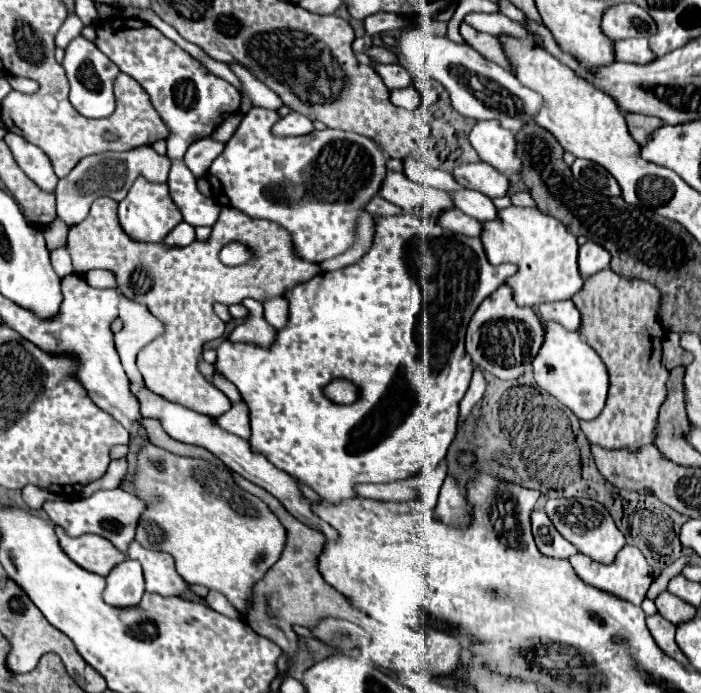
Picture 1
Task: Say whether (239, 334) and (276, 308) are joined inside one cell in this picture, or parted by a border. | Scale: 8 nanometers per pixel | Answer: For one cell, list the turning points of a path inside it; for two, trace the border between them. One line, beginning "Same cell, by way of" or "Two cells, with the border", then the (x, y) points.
Two cells, with the border (262, 302), (264, 317), (270, 322), (270, 325), (272, 325), (272, 327), (274, 327), (274, 329), (277, 330)

